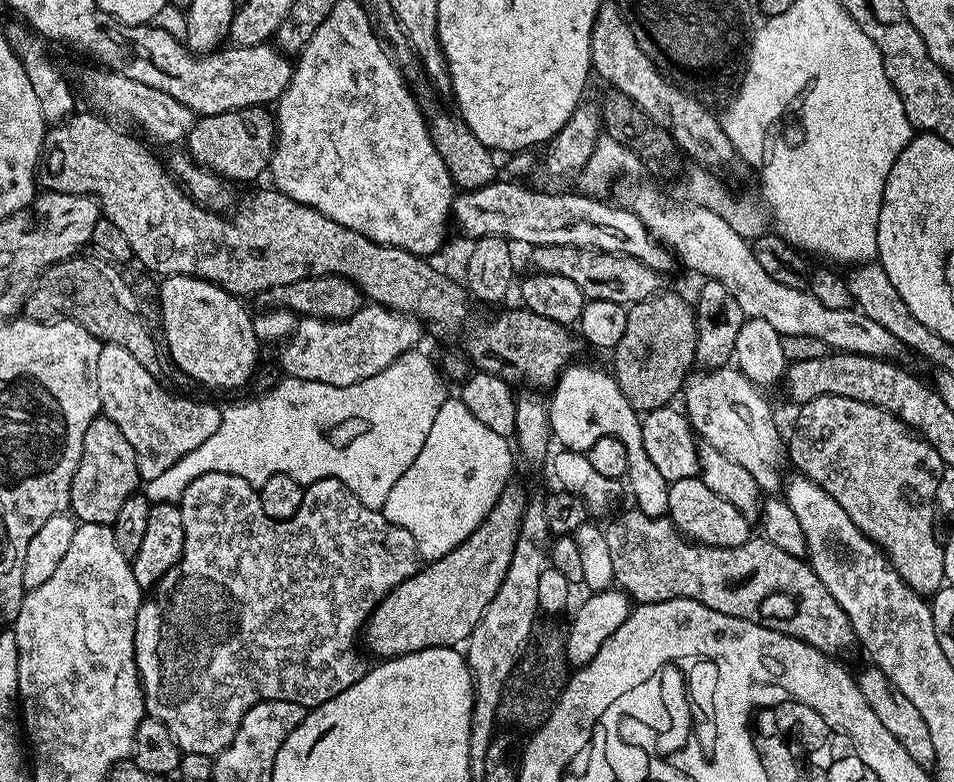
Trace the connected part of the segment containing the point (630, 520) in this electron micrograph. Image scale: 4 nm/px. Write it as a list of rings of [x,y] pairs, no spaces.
[[[639,510],[631,511],[622,513],[603,531],[610,549],[611,565],[614,566],[614,581],[637,605],[662,603],[668,599],[693,599],[710,610],[748,619],[770,630],[798,638],[833,658],[839,657],[839,652],[857,647],[850,618],[846,618],[842,606],[834,602],[834,594],[822,586],[822,578],[814,574],[807,559],[786,554],[786,550],[778,550],[774,542],[763,538],[750,538],[742,546],[733,548],[705,548],[702,544],[689,542],[664,516],[651,518]]]

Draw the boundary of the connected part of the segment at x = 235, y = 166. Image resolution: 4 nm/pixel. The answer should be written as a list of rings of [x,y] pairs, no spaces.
[[[258,106],[197,117],[186,141],[186,152],[209,172],[228,180],[248,182],[269,169],[275,144],[275,117],[269,109]]]

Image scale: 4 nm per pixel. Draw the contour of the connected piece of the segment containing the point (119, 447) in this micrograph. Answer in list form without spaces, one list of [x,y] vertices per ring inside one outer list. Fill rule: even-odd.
[[[101,414],[90,422],[82,442],[82,458],[70,486],[70,512],[80,524],[113,525],[122,504],[137,491],[141,483],[134,446],[126,442],[126,434]]]

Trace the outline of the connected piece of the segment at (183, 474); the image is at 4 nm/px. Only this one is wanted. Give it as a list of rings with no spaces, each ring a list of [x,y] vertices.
[[[413,350],[399,356],[390,366],[386,366],[386,370],[382,370],[354,386],[339,388],[338,386],[330,386],[326,382],[310,382],[302,378],[288,376],[284,378],[281,384],[274,385],[265,396],[260,396],[257,400],[248,400],[245,404],[232,404],[228,409],[225,407],[220,417],[218,430],[214,430],[214,434],[210,434],[210,438],[206,438],[206,442],[202,442],[202,446],[198,446],[198,450],[190,450],[190,454],[186,454],[181,460],[174,462],[174,466],[170,466],[170,470],[162,470],[162,474],[158,474],[158,478],[147,481],[143,485],[142,493],[152,504],[175,504],[182,498],[186,486],[190,486],[190,482],[194,482],[194,478],[198,478],[207,472],[234,474],[238,478],[242,478],[245,485],[248,486],[252,486],[252,484],[259,486],[266,483],[272,476],[286,474],[305,486],[319,480],[340,480],[356,495],[358,502],[362,502],[362,506],[377,510],[383,509],[386,498],[390,498],[390,490],[394,490],[394,482],[398,482],[398,478],[402,478],[402,474],[406,470],[410,470],[414,458],[418,458],[418,454],[422,454],[422,446],[426,446],[426,434],[430,434],[430,426],[434,426],[434,418],[438,415],[440,407],[444,405],[446,399],[446,393],[444,393],[445,377],[441,375],[438,368],[437,372],[430,357],[423,356],[420,350]]]

